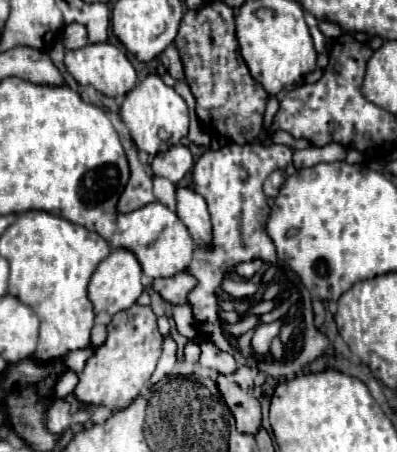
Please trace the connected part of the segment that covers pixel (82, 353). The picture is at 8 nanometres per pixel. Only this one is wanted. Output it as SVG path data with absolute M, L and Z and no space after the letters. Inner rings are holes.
M91 348L85 350L75 350L75 352L67 352L63 358L59 358L59 362L65 366L65 370L73 370L73 372L81 372L85 366L85 360L93 354Z

